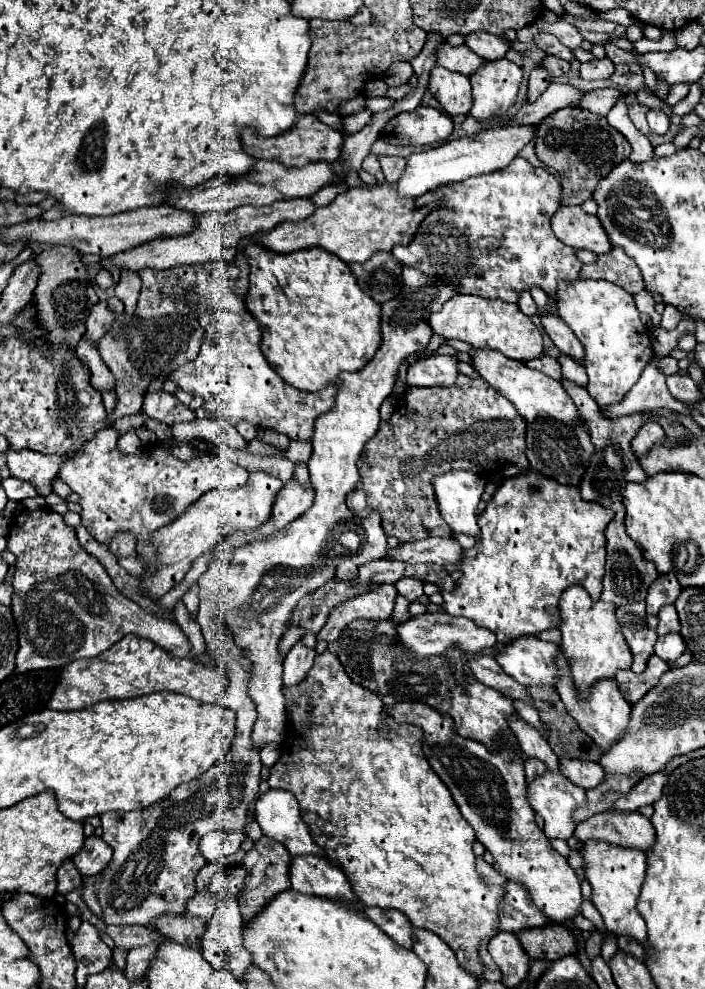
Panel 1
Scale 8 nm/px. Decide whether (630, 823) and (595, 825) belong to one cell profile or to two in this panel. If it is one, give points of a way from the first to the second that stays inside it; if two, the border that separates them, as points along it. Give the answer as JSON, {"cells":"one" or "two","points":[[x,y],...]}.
{"cells":"one","points":[[626,829],[604,817]]}

